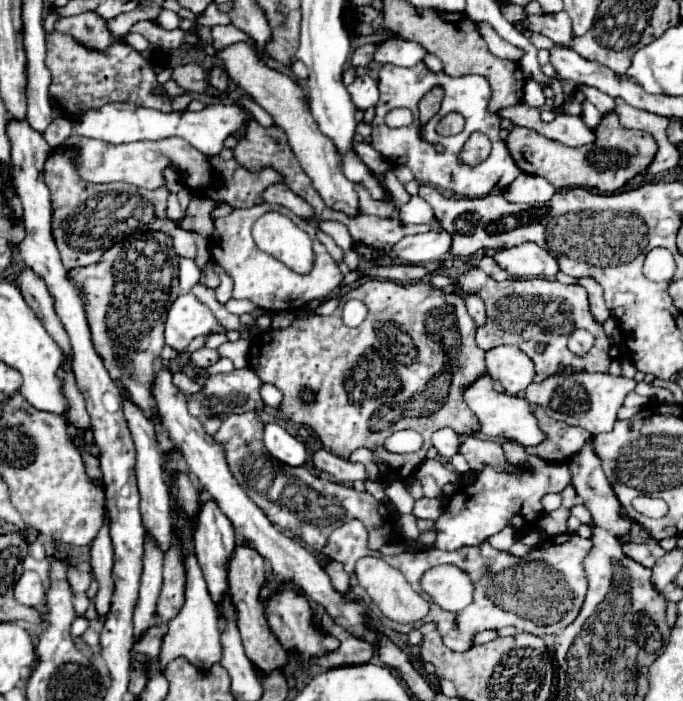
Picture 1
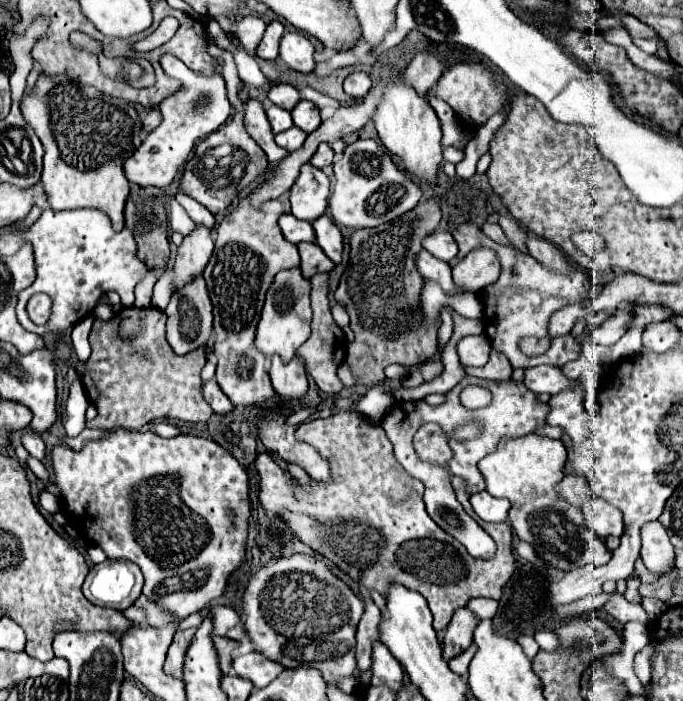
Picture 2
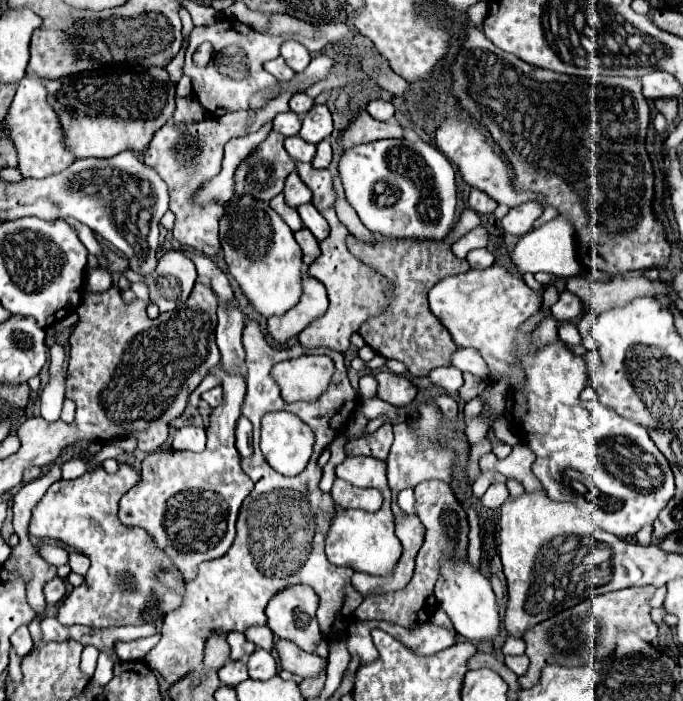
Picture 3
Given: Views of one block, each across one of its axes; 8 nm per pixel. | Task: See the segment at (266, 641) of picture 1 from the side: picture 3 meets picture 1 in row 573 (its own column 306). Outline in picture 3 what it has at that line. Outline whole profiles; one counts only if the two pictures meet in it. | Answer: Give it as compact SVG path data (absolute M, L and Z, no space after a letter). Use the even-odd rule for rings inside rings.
M302 228L294 234L296 242L300 244L302 248L302 254L304 254L304 264L312 264L318 256L320 256L320 248L318 248L318 240L312 236L312 232L308 232L308 228Z

